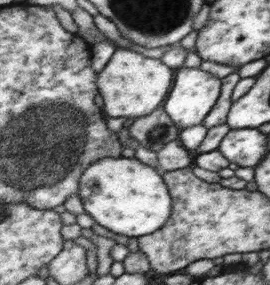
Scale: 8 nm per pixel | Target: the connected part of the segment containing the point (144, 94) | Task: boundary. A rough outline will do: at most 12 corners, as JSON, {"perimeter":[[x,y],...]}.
{"perimeter":[[117,47],[99,73],[104,110],[144,118],[163,106],[174,69]]}

